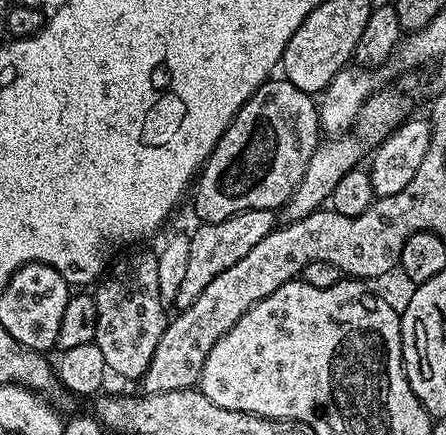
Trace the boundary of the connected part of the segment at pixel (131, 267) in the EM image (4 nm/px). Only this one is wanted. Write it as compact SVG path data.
M139 252L122 257L115 268L104 277L94 293L98 323L94 342L106 361L108 371L129 380L142 379L150 366L151 356L166 330L168 313L159 296L159 268L156 255Z

